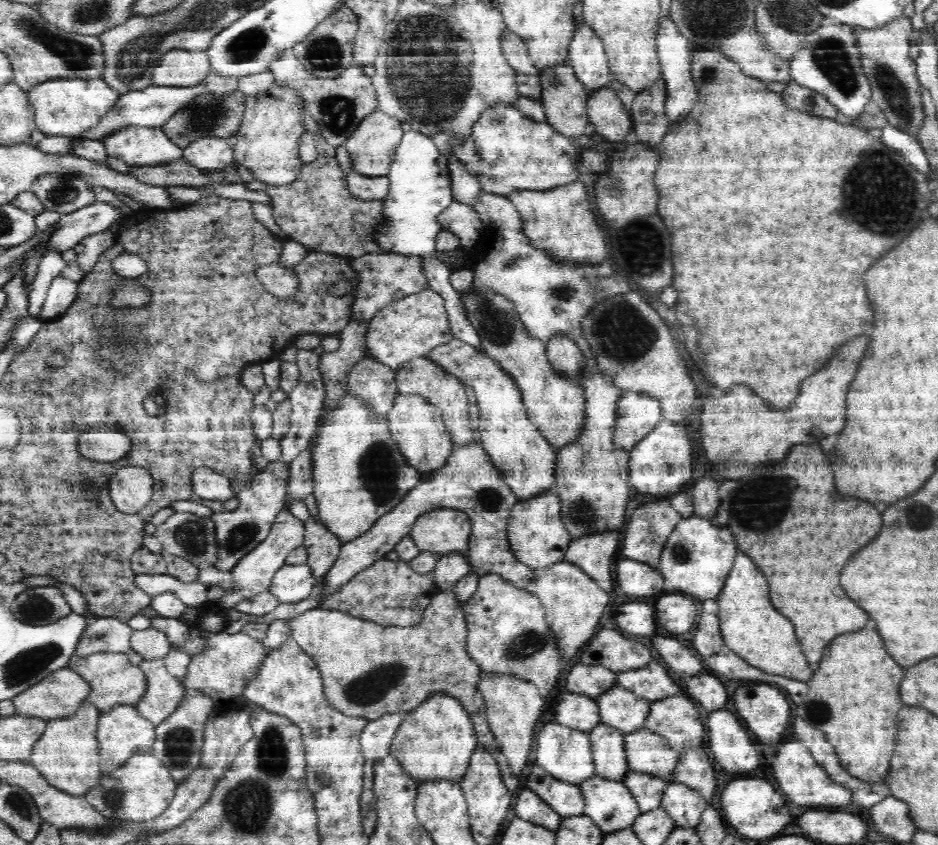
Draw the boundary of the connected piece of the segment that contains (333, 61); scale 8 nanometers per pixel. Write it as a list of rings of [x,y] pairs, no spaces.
[[[343,5],[326,21],[320,22],[304,40],[294,45],[291,50],[304,65],[304,69],[316,77],[336,78],[354,63],[353,48],[358,29],[359,18],[356,17],[355,11]]]

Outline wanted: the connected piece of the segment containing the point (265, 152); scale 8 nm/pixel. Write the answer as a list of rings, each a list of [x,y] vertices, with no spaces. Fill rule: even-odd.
[[[272,86],[244,102],[244,118],[234,135],[233,154],[235,165],[242,165],[256,176],[258,181],[271,186],[285,186],[300,176],[304,162],[300,161],[300,138],[306,131],[302,115],[306,112],[305,102],[288,86]]]

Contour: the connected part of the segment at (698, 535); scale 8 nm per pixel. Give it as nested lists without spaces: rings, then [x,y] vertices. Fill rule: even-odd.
[[[696,515],[683,518],[668,537],[659,560],[658,569],[666,584],[680,592],[698,596],[702,601],[716,599],[724,588],[736,553],[739,552],[736,541],[724,540],[718,534],[720,526],[715,521]]]

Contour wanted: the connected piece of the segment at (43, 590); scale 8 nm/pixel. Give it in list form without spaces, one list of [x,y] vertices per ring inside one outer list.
[[[57,586],[27,588],[15,597],[10,609],[16,619],[35,626],[58,622],[73,612]]]

